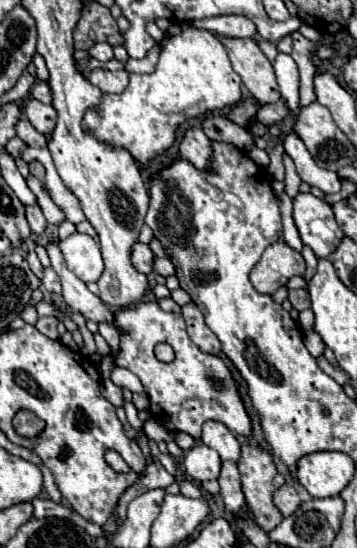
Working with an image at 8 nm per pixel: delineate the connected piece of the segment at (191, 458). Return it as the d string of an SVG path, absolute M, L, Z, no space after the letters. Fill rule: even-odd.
M196 444L194 448L190 448L184 458L186 474L198 484L206 480L216 480L220 474L220 466L222 462L220 462L218 452L204 444Z

